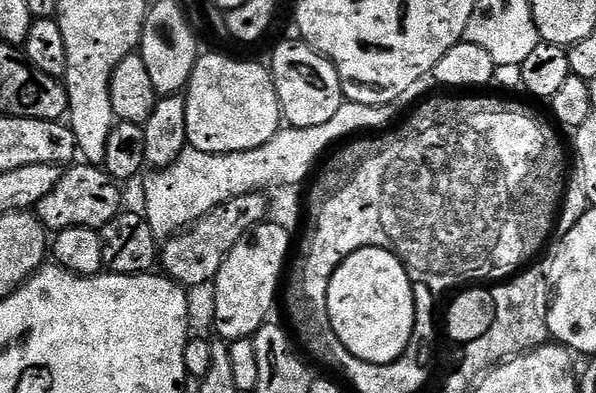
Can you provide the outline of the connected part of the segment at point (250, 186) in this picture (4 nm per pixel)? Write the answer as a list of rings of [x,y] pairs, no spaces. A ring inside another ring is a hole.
[[[357,110],[349,111],[353,112],[337,112],[335,118],[331,118],[331,122],[323,122],[323,126],[282,127],[263,146],[255,150],[214,153],[187,146],[170,167],[150,171],[144,177],[143,214],[152,233],[159,240],[166,240],[200,220],[215,206],[238,197],[239,194],[265,190],[265,187],[278,181],[283,182],[279,184],[291,188],[298,187],[327,148],[332,149],[338,142],[346,139],[344,136],[348,132],[353,132],[360,126],[362,113]]]

